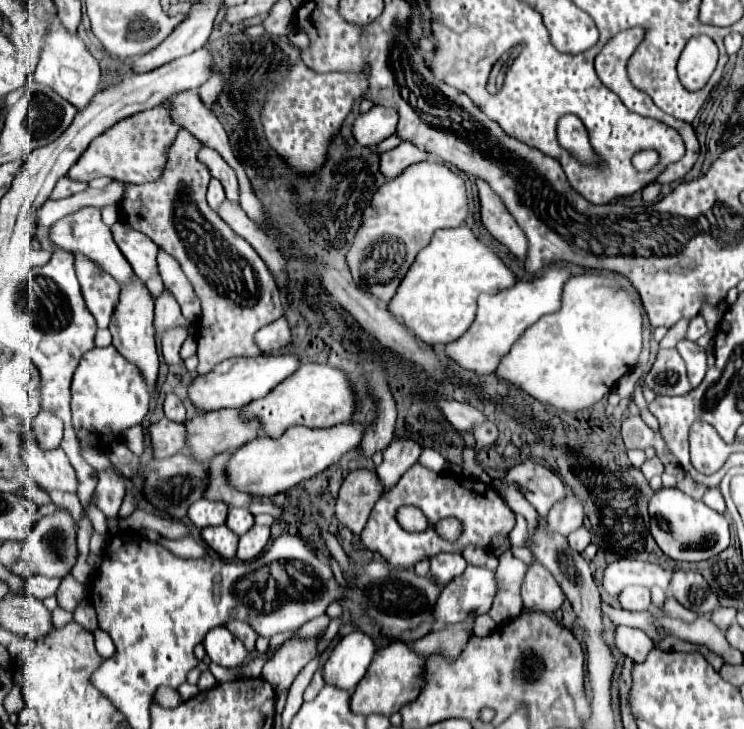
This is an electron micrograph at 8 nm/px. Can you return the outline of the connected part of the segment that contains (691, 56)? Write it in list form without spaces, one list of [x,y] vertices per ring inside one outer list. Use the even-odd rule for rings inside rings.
[[[694,36],[686,44],[677,63],[681,84],[691,92],[705,86],[718,62],[718,48],[708,36]]]

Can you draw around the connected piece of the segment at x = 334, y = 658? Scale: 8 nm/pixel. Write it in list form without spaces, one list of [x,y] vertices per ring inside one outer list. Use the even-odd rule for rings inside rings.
[[[356,630],[346,634],[330,652],[324,664],[324,680],[336,688],[354,692],[362,676],[366,674],[372,658],[376,654],[374,640]]]

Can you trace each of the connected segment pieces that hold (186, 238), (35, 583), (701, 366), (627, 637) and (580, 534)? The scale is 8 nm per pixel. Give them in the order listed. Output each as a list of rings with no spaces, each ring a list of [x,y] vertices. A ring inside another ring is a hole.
[[[180,130],[166,152],[166,170],[162,170],[162,178],[148,184],[124,184],[124,194],[120,204],[122,220],[132,230],[146,234],[160,250],[174,256],[182,266],[182,272],[194,286],[196,296],[202,304],[202,314],[196,324],[196,340],[198,340],[198,374],[208,374],[216,364],[236,356],[258,356],[260,350],[254,344],[254,332],[262,326],[278,320],[284,314],[280,290],[266,268],[264,260],[256,254],[256,250],[242,240],[210,206],[206,204],[206,188],[210,182],[210,170],[206,170],[204,162],[198,162],[198,138],[194,138],[188,130]]]
[[[32,576],[26,580],[26,594],[34,596],[38,600],[44,600],[48,596],[56,596],[56,590],[60,586],[60,578],[46,578],[46,576]]]
[[[682,340],[676,348],[688,368],[688,380],[690,380],[692,388],[696,388],[706,374],[706,352],[702,348],[698,348],[696,342],[690,342],[690,340]]]
[[[618,626],[616,628],[616,648],[632,658],[634,662],[644,662],[646,656],[650,654],[652,648],[656,648],[656,644],[638,628],[630,628],[630,626]]]
[[[582,526],[582,528],[578,528],[576,532],[572,532],[572,534],[570,534],[568,544],[570,544],[570,548],[572,548],[572,550],[582,552],[582,550],[590,544],[590,532],[588,532],[584,526]]]

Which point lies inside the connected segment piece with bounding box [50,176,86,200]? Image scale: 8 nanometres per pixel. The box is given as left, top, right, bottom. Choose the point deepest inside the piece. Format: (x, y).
(65, 187)

